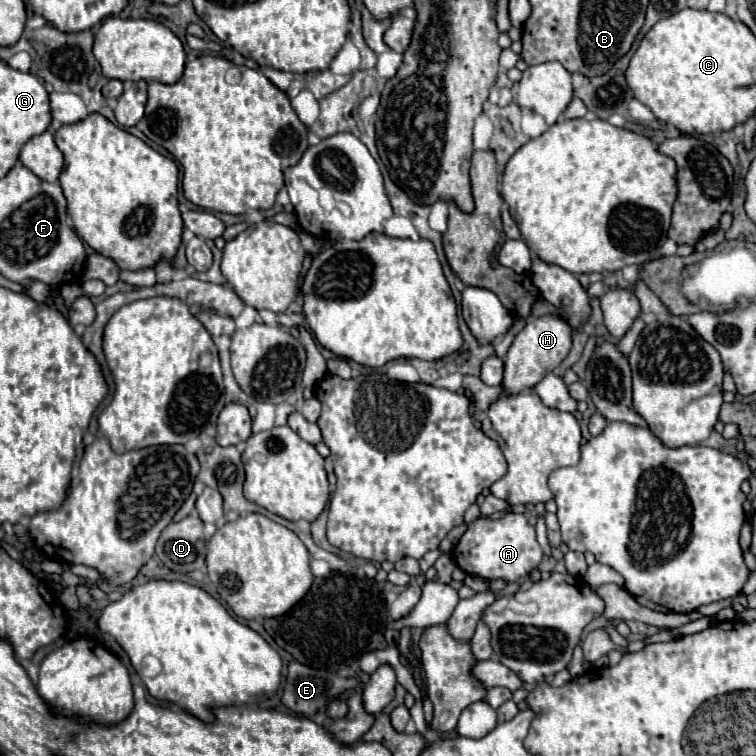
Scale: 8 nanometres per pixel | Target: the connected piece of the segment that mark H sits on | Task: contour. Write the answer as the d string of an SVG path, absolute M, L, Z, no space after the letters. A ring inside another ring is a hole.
M554 315L530 319L522 327L522 331L514 337L506 353L502 389L508 395L518 395L526 389L534 389L550 371L554 371L566 359L570 345L572 345L572 327L564 319L556 319Z

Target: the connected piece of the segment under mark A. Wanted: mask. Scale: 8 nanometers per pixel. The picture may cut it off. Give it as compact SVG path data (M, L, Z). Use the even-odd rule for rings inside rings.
M508 513L502 519L490 519L490 517L478 517L472 521L466 529L466 533L460 537L460 541L454 545L454 559L456 565L468 573L476 575L486 581L506 581L516 583L522 577L528 577L534 567L542 561L542 549L536 541L534 527L528 525L526 515Z

